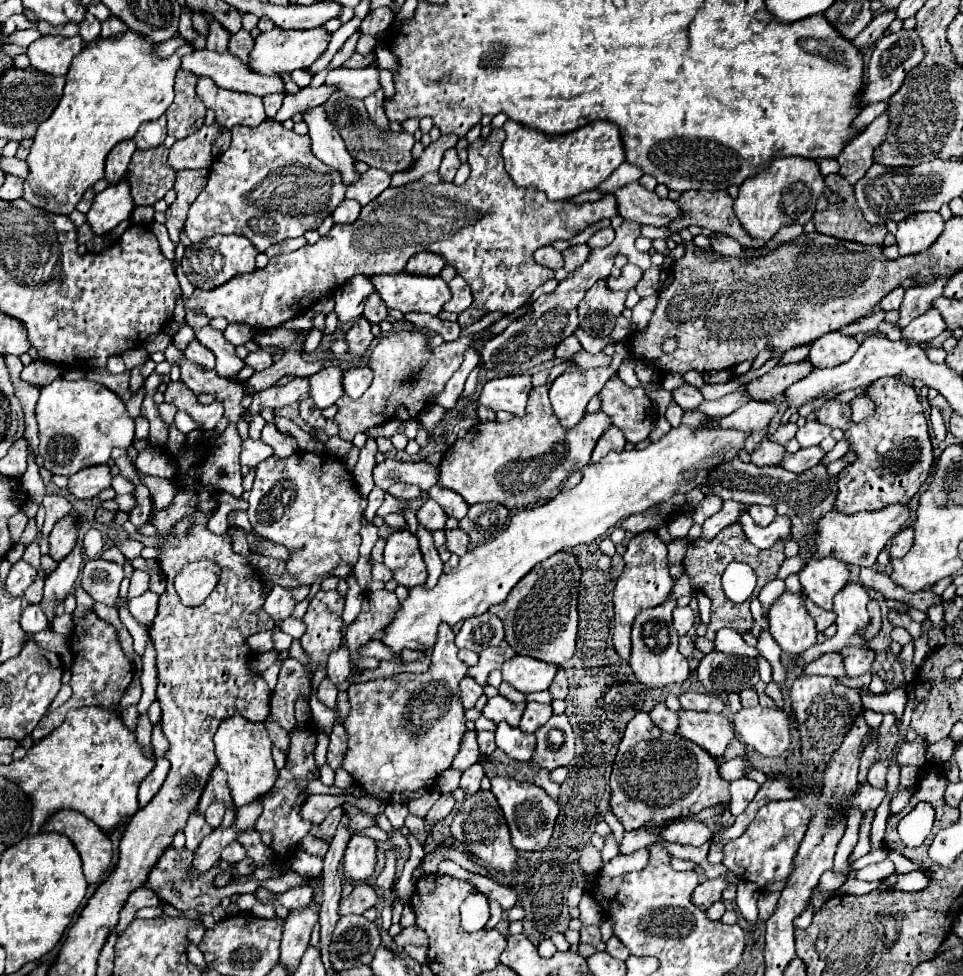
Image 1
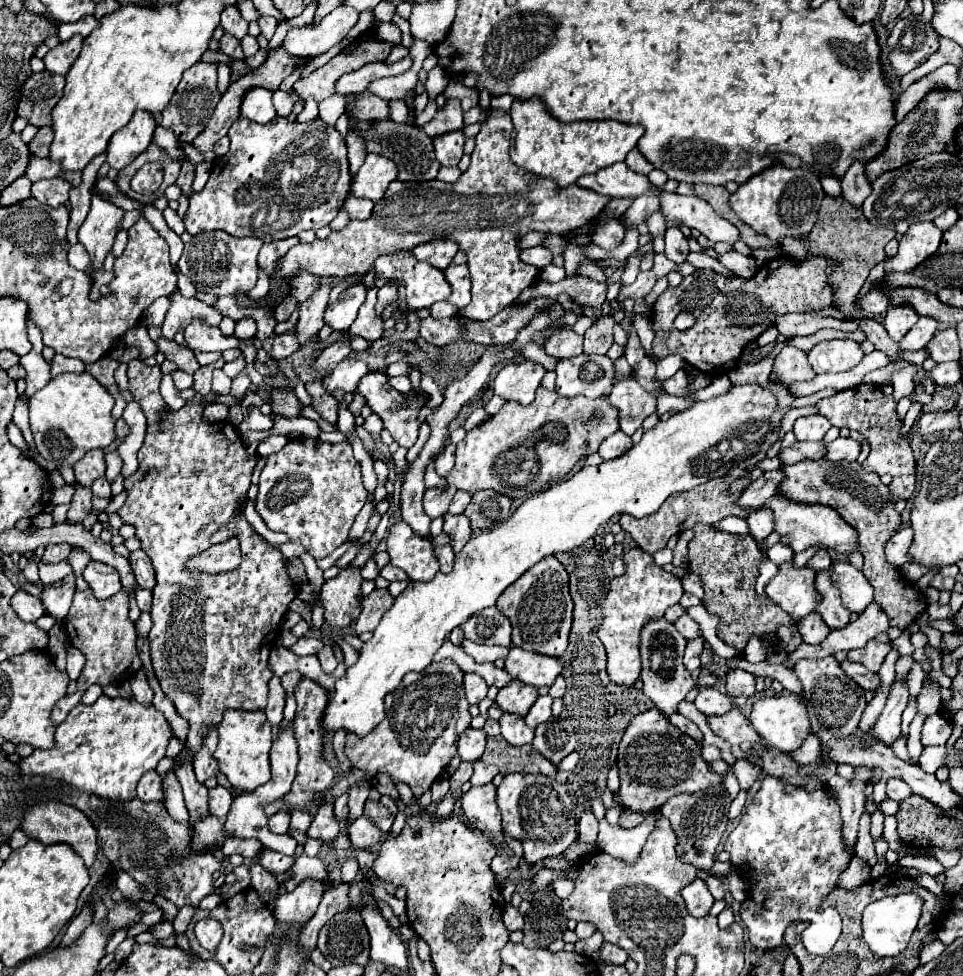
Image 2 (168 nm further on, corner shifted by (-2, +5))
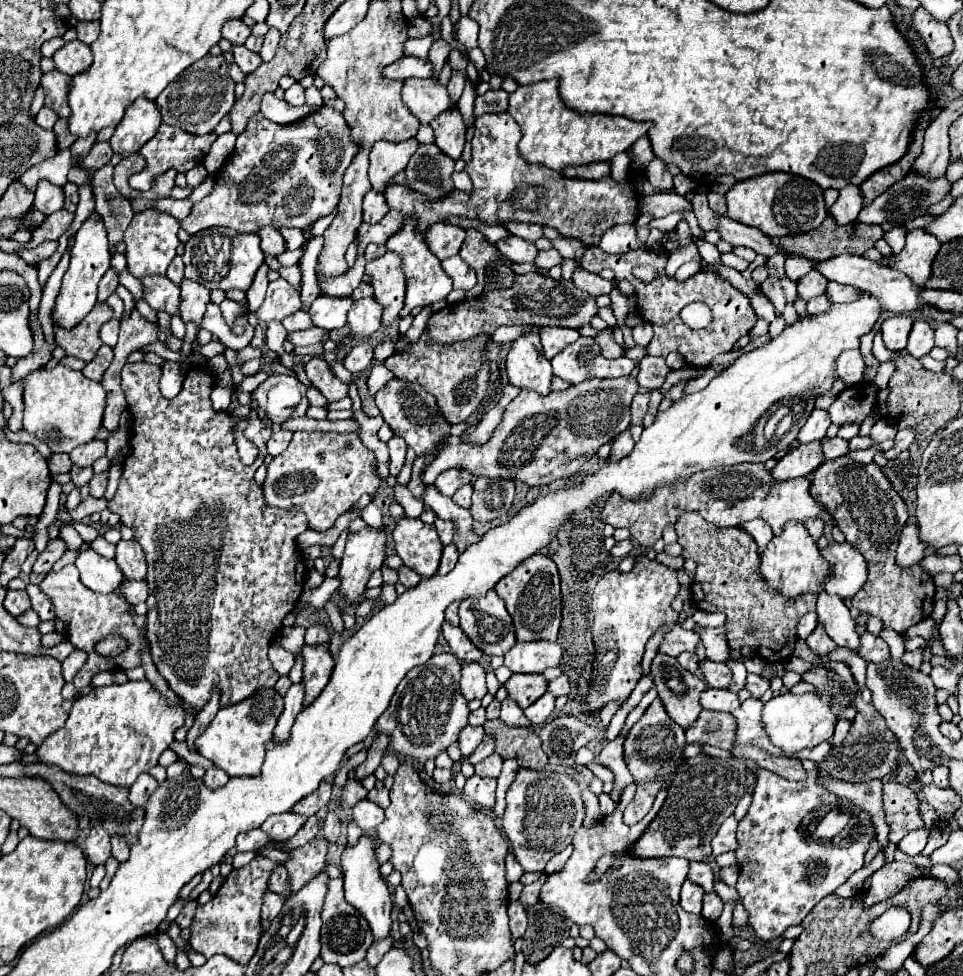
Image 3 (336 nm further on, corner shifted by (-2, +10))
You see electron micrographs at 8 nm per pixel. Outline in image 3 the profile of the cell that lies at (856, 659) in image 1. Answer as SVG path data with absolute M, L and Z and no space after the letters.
M864 632L860 636L860 642L862 642L862 650L858 652L866 662L882 662L886 658L890 658L890 652L888 652L888 646L886 642L876 636L876 634L870 634L870 632Z

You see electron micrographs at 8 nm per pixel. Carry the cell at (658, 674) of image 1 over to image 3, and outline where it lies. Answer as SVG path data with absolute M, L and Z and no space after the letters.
M658 654L654 658L652 674L666 712L680 728L688 730L702 710L700 694L708 688L706 682L702 682L702 678L698 678L696 674L682 670L676 658L664 654Z

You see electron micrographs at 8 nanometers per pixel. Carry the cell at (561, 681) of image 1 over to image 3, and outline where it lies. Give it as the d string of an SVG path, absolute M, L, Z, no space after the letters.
M562 674L562 676L554 678L554 680L548 684L548 692L550 692L550 694L554 694L554 696L564 696L564 694L568 694L568 692L570 692L568 676L566 676L566 674Z

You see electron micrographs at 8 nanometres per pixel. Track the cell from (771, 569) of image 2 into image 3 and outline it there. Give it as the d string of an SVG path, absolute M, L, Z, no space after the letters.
M752 520L752 522L744 522L742 524L742 528L756 540L756 544L758 544L758 550L764 550L766 546L768 546L768 542L772 540L772 530L770 530L770 526L766 526L766 522L762 522L762 520Z

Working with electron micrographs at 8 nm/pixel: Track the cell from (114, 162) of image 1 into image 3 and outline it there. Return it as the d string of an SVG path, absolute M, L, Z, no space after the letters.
M146 96L136 98L134 106L128 106L122 122L110 138L112 150L122 156L138 152L156 134L160 122L162 120L156 102L148 100Z

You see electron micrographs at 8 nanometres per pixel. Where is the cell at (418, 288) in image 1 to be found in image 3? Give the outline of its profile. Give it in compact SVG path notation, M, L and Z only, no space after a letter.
M406 218L402 222L402 228L396 234L392 234L392 238L388 240L386 246L388 246L388 250L394 250L400 254L402 270L406 274L406 306L400 310L400 318L406 318L412 308L430 306L438 300L444 300L452 292L450 276L446 276L446 272L440 266L440 260L434 258L434 254L430 252L424 232L418 230L416 218Z

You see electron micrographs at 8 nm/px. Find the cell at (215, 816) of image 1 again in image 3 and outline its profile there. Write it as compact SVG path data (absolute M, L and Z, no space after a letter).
M216 766L208 768L208 770L206 770L206 776L204 776L204 782L206 782L206 786L212 786L212 790L216 790L216 788L222 788L222 786L224 786L228 780L230 780L230 776L228 776L224 770L216 768Z

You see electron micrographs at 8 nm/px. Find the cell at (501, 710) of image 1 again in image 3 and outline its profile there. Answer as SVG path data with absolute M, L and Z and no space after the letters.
M512 674L512 678L504 686L508 690L508 696L514 698L522 710L526 710L546 692L548 680L544 678L544 674Z

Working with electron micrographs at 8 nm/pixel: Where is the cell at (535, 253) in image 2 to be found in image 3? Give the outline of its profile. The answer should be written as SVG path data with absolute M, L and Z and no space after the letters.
M518 236L498 240L496 248L512 262L534 262L534 258L538 254L538 248L534 244L526 242L524 238L518 238Z

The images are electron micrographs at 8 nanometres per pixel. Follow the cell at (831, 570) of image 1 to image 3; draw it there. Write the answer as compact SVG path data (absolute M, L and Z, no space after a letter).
M820 594L816 612L818 612L818 620L824 622L826 632L836 642L836 646L844 646L844 648L858 652L860 636L854 630L856 622L852 620L848 608L838 596Z

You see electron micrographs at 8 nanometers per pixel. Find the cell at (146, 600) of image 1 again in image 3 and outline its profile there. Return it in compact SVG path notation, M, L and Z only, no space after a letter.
M124 580L122 582L122 596L134 606L138 602L146 602L148 598L148 588L144 580Z

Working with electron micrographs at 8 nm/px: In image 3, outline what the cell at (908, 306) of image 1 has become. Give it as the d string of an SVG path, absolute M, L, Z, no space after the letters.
M896 314L892 318L886 318L882 322L882 328L880 328L884 346L890 352L896 352L896 350L904 348L906 342L908 342L908 334L910 334L912 324L914 324L914 318L906 316L906 314Z

